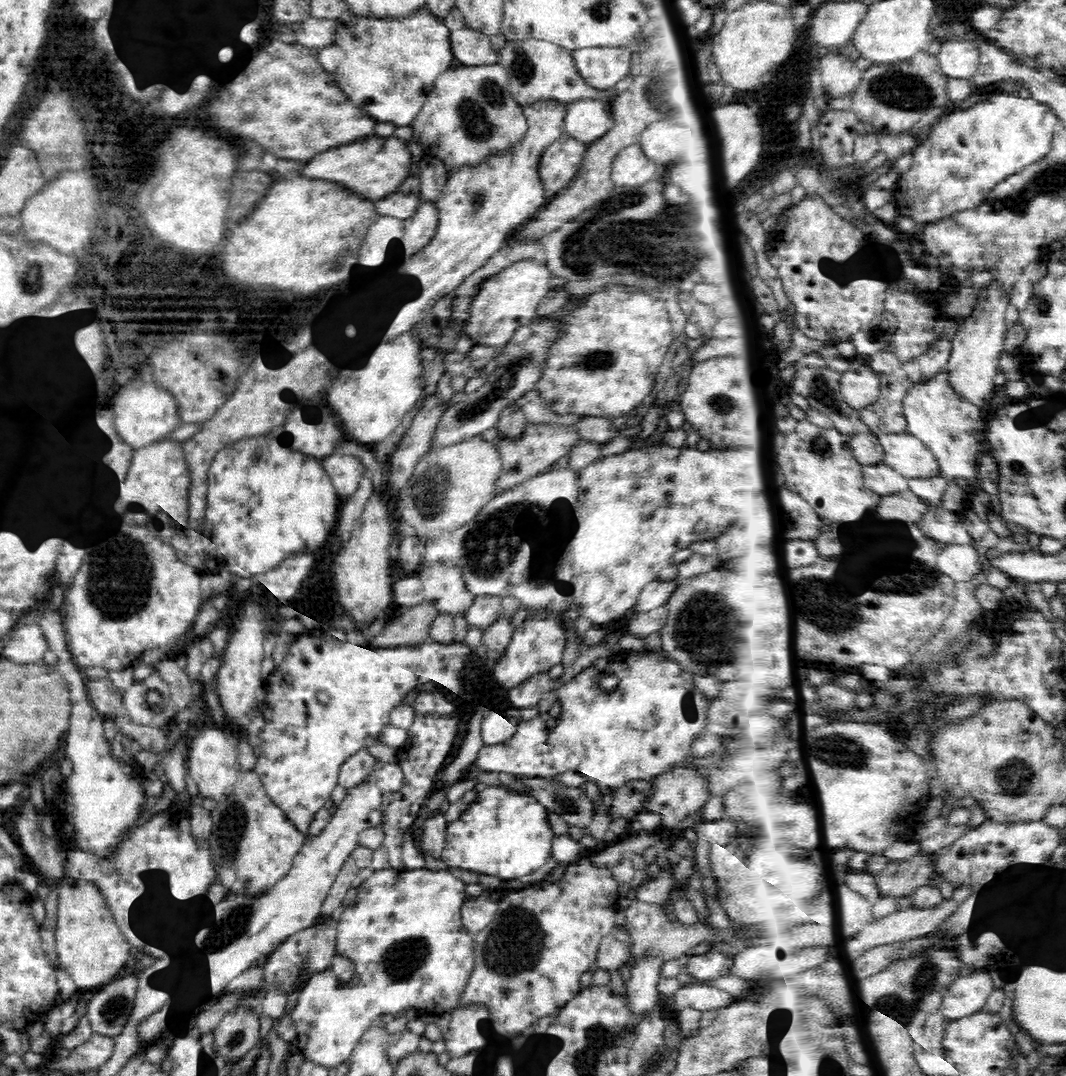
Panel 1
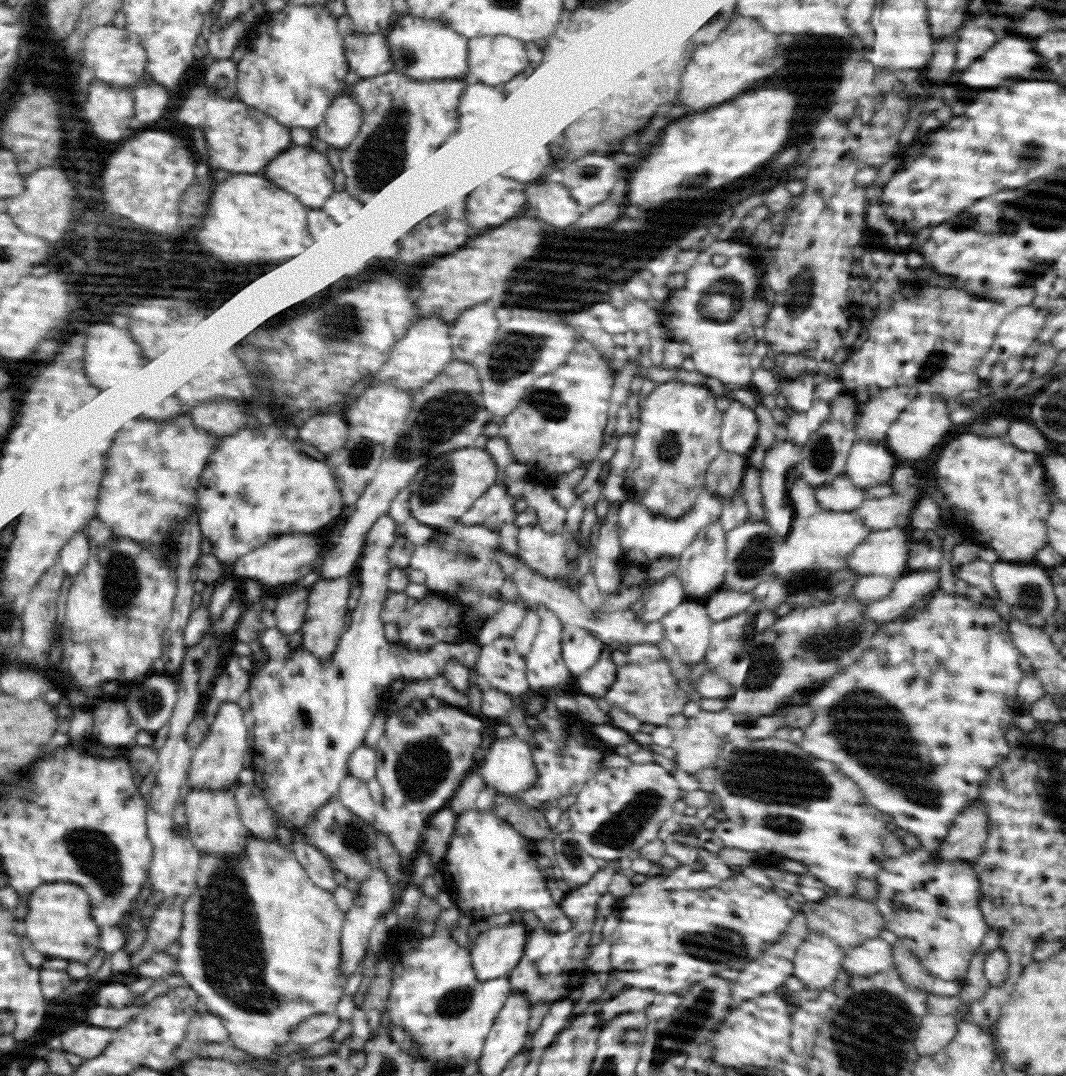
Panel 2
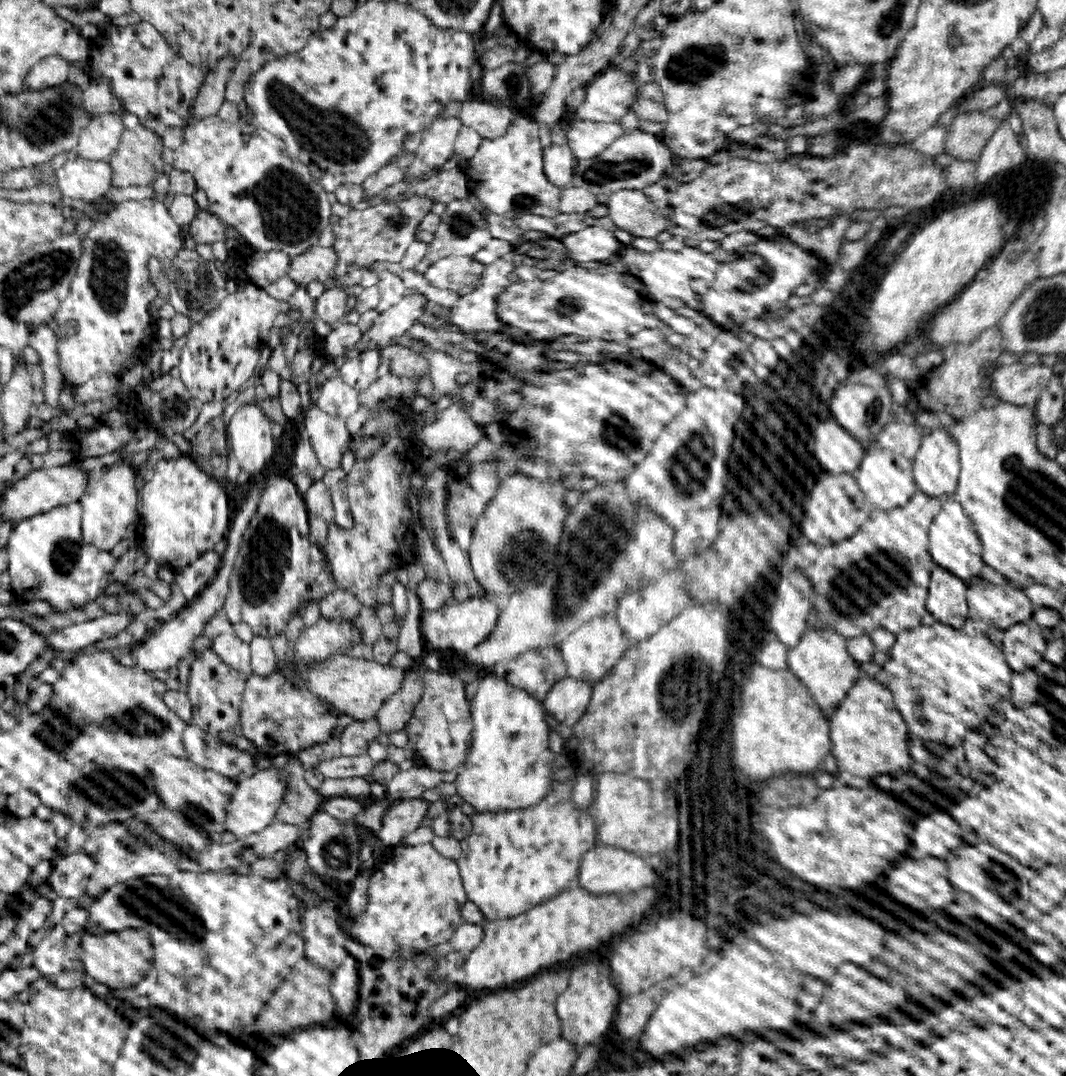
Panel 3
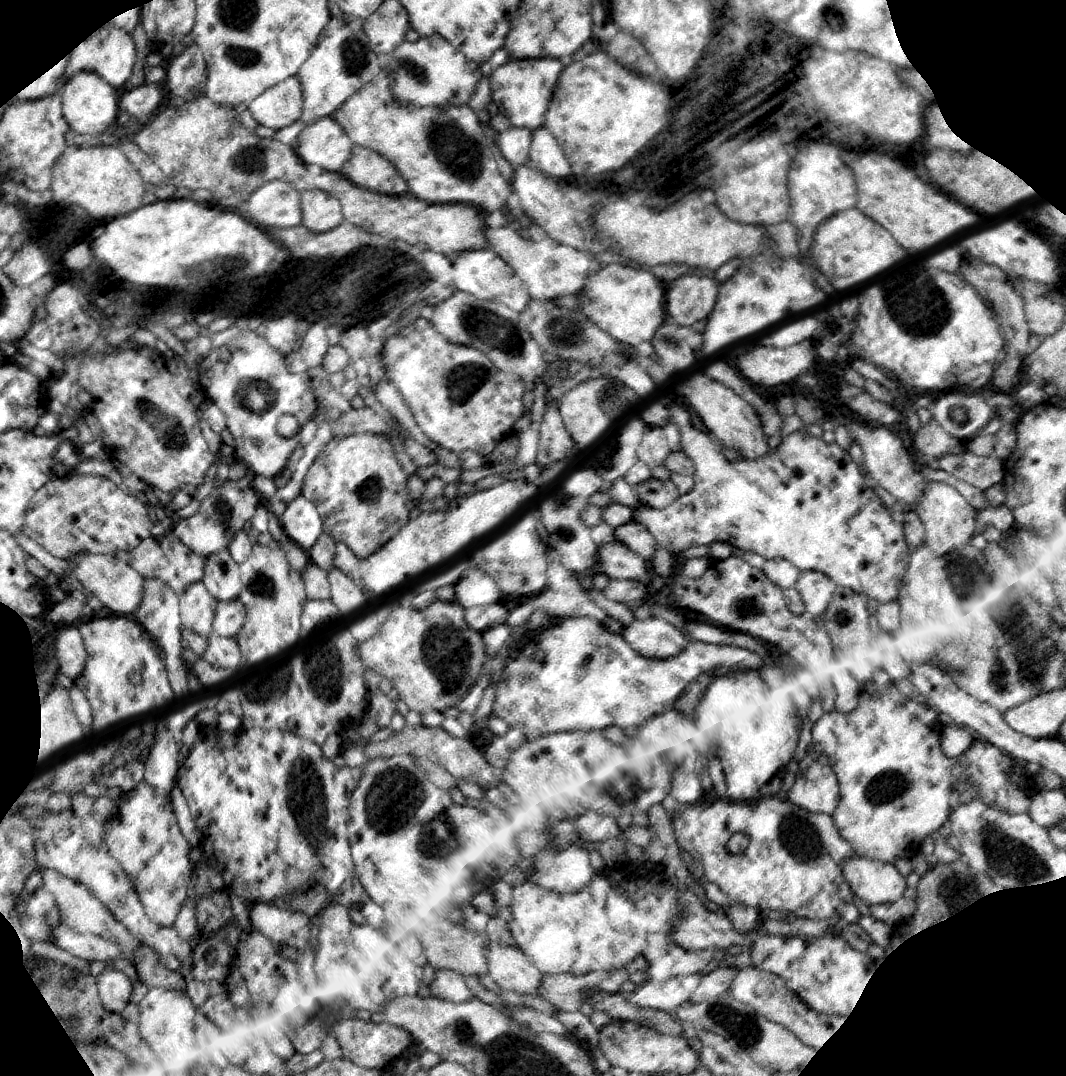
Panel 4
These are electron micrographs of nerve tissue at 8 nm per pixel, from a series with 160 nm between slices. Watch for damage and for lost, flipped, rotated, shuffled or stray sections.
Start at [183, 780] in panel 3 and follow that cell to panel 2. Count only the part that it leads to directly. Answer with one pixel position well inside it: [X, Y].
[213, 824]

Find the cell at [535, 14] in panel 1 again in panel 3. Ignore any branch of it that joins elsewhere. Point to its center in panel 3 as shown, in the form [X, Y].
[1036, 526]

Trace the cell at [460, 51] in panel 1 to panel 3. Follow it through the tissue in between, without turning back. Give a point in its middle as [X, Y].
[946, 604]

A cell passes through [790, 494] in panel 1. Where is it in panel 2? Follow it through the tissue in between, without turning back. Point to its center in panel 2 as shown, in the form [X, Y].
[752, 553]

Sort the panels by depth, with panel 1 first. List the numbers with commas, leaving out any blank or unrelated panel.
1, 4, 2, 3

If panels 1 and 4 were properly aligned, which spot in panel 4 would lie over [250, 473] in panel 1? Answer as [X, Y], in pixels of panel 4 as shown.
[772, 291]

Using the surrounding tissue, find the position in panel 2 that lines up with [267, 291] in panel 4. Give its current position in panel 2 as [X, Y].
[650, 234]

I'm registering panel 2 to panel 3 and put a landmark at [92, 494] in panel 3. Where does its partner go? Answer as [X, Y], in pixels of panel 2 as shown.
[513, 967]

